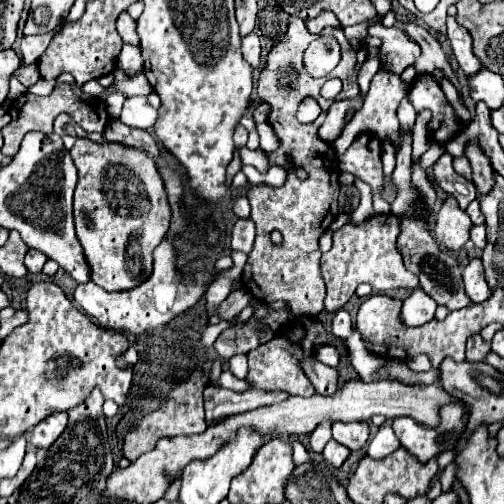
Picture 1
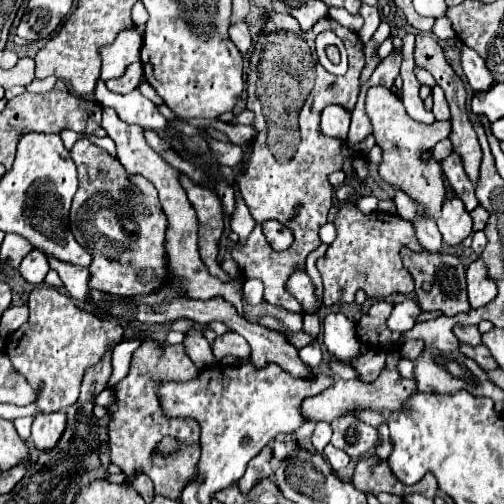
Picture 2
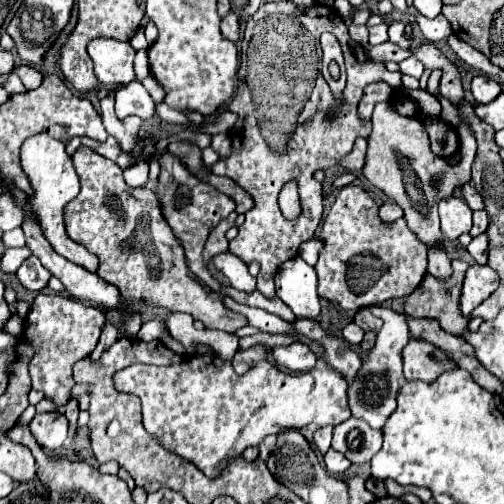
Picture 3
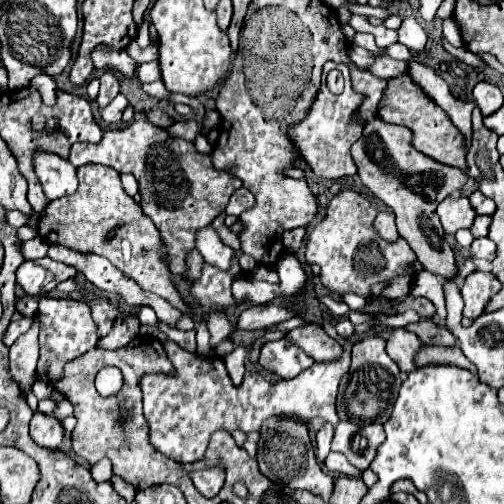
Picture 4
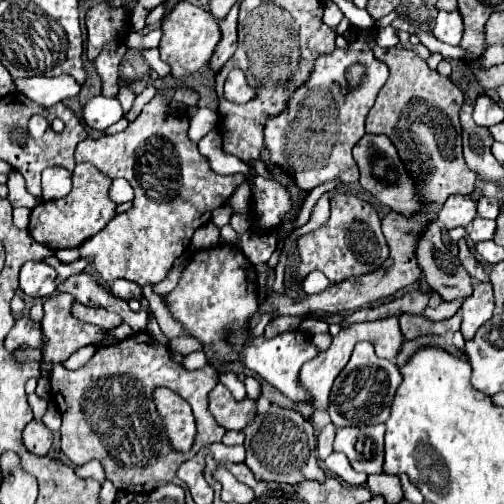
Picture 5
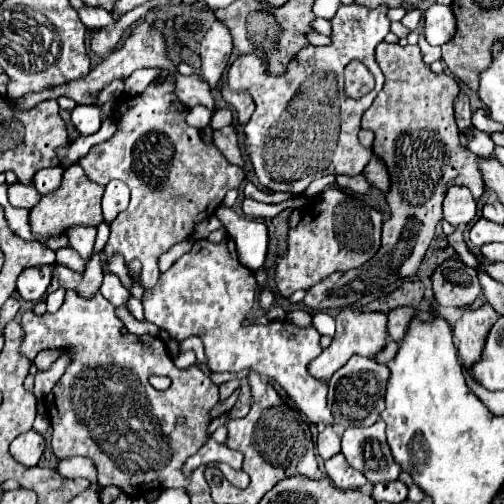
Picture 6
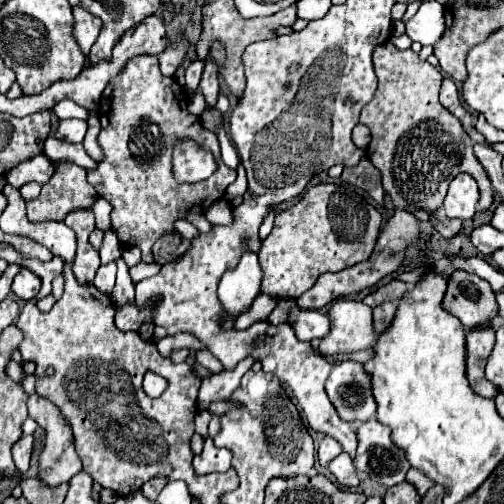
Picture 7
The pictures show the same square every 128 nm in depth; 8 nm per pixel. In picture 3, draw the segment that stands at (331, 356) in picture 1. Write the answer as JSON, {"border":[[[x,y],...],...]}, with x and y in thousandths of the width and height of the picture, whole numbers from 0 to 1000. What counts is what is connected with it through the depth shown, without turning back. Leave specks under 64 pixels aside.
{"border":[[[575,683],[563,690],[540,690],[540,710],[552,730],[575,738],[611,738],[627,722],[627,702],[603,683]]]}

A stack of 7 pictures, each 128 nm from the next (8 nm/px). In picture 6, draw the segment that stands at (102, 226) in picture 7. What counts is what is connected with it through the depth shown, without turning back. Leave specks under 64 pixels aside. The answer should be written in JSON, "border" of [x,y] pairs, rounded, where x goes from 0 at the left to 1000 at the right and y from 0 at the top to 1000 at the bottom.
{"border":[[[222,357],[210,365],[210,381],[202,393],[202,421],[206,421],[206,437],[222,440],[234,421],[254,413],[254,397],[258,397],[258,377],[246,361],[238,357]]]}

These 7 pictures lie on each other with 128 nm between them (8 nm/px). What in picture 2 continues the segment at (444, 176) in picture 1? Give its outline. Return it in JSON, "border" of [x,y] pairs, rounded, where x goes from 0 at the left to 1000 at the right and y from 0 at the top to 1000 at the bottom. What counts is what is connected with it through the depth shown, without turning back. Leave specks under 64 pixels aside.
{"border":[[[897,306],[897,310],[881,313],[877,317],[877,341],[881,341],[885,357],[893,361],[901,385],[921,401],[925,417],[937,421],[948,409],[948,397],[944,397],[944,385],[940,385],[940,369],[933,365],[933,357],[929,357],[929,349],[921,341],[913,310]]]}

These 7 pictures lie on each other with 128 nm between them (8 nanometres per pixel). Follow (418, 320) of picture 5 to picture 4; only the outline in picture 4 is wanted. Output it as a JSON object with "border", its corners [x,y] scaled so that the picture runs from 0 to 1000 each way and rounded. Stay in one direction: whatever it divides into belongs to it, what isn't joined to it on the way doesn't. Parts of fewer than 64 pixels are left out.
{"border":[[[833,635],[806,647],[806,655],[821,659],[837,683],[865,683],[865,687],[905,687],[905,671],[881,647],[869,647],[861,635]]]}

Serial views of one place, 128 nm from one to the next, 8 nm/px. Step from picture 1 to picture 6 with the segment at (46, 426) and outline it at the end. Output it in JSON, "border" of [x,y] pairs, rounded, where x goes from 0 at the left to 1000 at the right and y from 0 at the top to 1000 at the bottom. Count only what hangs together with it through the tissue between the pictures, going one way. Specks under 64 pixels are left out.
{"border":[[[56,853],[48,861],[40,861],[24,881],[20,881],[20,897],[24,905],[48,921],[48,925],[71,925],[75,913],[83,909],[87,897],[87,865],[75,861],[71,853]]]}

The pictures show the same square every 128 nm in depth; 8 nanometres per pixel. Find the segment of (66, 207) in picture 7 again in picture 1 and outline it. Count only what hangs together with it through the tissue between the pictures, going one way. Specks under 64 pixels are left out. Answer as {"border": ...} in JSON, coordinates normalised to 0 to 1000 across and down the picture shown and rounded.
{"border":[[[155,274],[139,306],[155,337],[155,369],[147,381],[151,468],[167,492],[179,536],[187,536],[187,563],[214,579],[278,567],[302,544],[302,496],[321,480],[341,433],[325,357],[310,333],[310,317],[286,298],[230,282],[194,286],[179,274]]]}

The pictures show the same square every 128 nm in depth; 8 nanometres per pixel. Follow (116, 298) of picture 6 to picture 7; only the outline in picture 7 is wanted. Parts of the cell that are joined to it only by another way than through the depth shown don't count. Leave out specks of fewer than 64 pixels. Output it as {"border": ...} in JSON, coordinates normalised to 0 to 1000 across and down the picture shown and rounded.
{"border":[[[210,524],[210,528],[198,528],[194,540],[190,540],[190,552],[187,552],[187,567],[206,579],[206,583],[222,583],[226,575],[226,560],[230,560],[230,524]]]}

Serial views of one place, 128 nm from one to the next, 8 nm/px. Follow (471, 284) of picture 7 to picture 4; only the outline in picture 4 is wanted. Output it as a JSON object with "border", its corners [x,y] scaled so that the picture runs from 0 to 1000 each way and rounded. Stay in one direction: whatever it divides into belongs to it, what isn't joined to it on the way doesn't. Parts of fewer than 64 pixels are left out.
{"border":[[[742,234],[722,250],[718,274],[698,290],[698,313],[710,329],[718,365],[786,425],[790,460],[817,488],[829,520],[869,548],[901,552],[901,496],[889,480],[881,480],[881,456],[865,429],[865,409],[929,361],[929,341],[841,310],[817,290],[817,278],[821,266],[810,254]]]}

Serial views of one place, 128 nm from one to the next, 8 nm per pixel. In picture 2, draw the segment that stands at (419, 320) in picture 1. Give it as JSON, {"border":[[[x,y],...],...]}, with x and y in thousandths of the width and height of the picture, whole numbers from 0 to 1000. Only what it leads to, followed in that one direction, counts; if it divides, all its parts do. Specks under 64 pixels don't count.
{"border":[[[810,591],[782,607],[778,623],[770,631],[770,651],[778,655],[778,679],[792,683],[794,663],[813,655],[825,643],[825,631],[837,623],[833,603],[825,591]]]}

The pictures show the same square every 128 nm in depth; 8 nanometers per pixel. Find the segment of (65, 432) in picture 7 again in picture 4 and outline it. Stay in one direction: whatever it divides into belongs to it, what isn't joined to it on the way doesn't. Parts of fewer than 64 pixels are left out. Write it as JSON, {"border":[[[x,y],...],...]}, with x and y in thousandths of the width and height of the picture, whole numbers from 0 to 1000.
{"border":[[[202,909],[194,921],[187,921],[187,925],[179,929],[179,937],[183,937],[183,948],[187,948],[187,952],[210,956],[210,952],[222,948],[222,917],[218,917],[214,909]]]}

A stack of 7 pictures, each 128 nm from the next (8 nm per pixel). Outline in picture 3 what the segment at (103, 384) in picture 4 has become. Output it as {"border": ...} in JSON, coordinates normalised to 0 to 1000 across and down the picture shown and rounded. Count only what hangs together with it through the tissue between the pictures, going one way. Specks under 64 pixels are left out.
{"border":[[[389,702],[381,714],[365,710],[365,722],[329,730],[313,726],[254,726],[226,746],[230,770],[254,782],[270,782],[282,794],[286,849],[310,865],[333,893],[381,913],[409,944],[437,944],[460,913],[480,909],[484,893],[512,885],[532,861],[560,853],[595,853],[611,841],[667,845],[698,825],[690,806],[687,754],[645,722],[627,722],[607,742],[567,742],[548,734],[536,718],[516,718],[488,742],[472,746],[456,718],[437,714],[429,702]]]}

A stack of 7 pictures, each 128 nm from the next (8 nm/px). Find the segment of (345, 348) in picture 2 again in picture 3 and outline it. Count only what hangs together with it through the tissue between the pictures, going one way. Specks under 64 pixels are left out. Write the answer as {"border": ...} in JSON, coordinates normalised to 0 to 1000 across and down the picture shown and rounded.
{"border":[[[595,508],[556,528],[548,544],[548,583],[593,633],[627,633],[637,619],[627,579],[627,540]]]}

